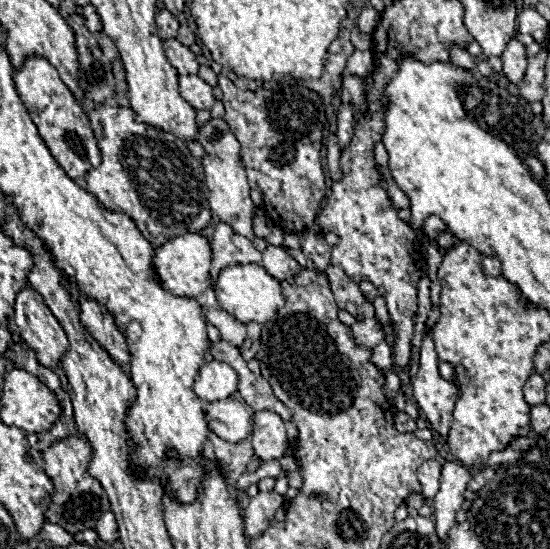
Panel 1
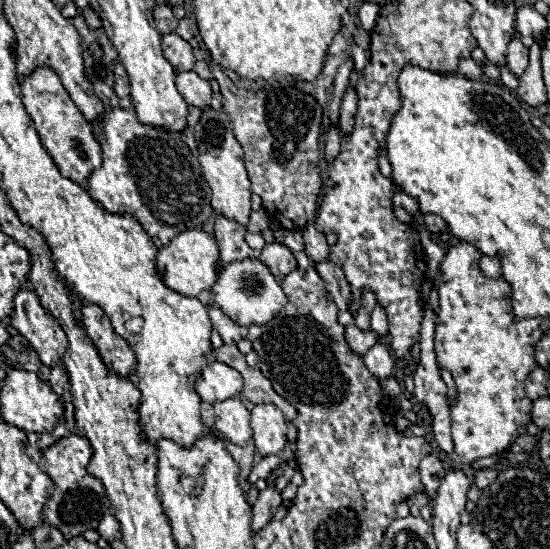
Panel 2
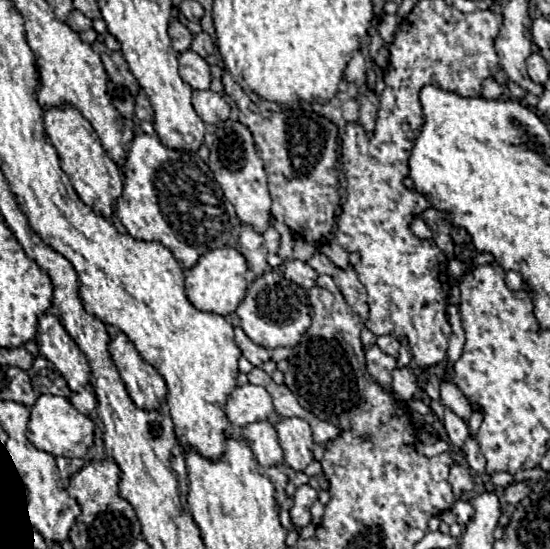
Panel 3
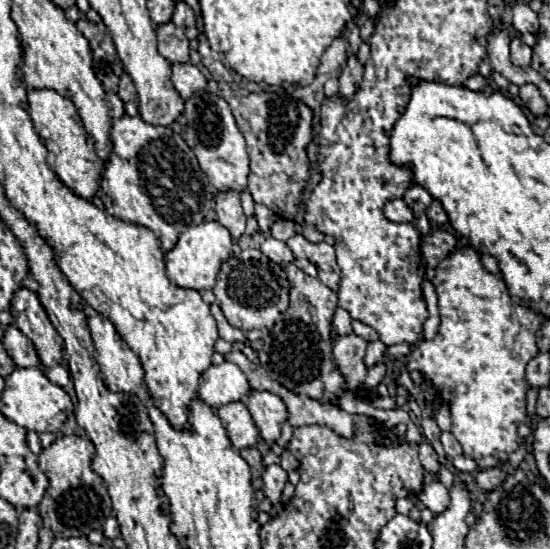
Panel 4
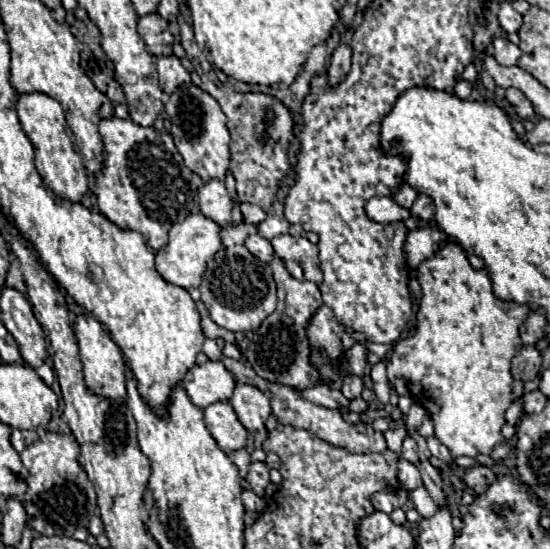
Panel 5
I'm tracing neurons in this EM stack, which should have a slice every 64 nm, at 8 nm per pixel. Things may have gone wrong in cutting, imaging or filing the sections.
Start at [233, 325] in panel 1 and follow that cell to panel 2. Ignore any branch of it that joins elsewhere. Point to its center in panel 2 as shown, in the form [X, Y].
[231, 333]

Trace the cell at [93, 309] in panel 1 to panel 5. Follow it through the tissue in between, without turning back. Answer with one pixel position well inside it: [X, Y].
[103, 363]

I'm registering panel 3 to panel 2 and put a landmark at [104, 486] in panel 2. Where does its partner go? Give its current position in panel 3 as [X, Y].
[133, 510]

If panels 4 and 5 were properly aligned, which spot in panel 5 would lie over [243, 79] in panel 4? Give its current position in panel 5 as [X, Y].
[229, 78]

